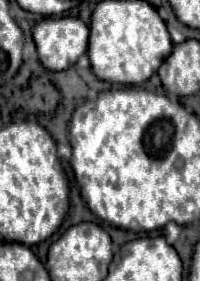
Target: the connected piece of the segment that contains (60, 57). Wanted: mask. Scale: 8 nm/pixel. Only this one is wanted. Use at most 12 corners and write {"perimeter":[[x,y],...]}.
{"perimeter":[[79,17],[41,19],[33,41],[43,67],[63,71],[87,53]]}

